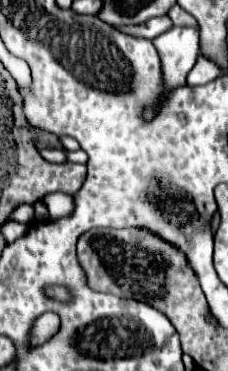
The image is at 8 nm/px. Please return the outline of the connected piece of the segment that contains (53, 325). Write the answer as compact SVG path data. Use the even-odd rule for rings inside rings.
M47 311L47 313L39 315L39 317L33 321L31 333L29 333L29 343L31 343L31 345L43 345L43 343L49 341L57 331L59 331L59 315Z

